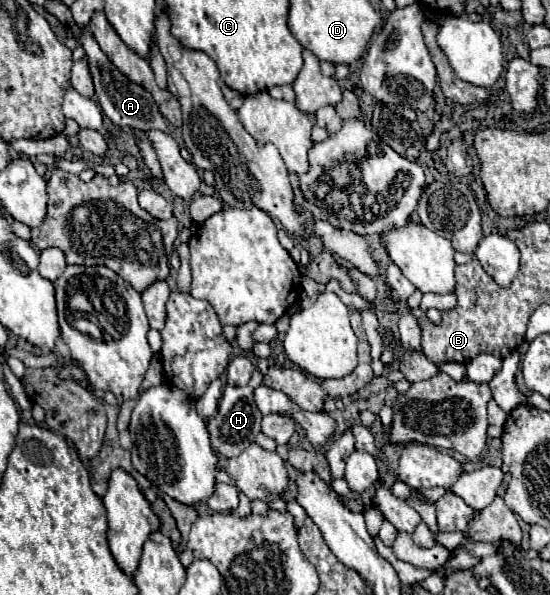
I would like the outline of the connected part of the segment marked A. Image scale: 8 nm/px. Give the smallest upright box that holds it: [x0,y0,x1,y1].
[81,33,167,131]

